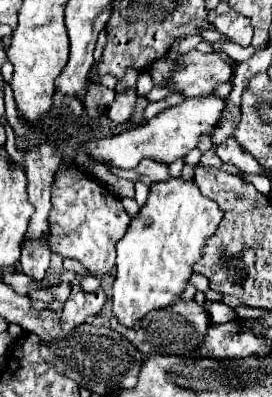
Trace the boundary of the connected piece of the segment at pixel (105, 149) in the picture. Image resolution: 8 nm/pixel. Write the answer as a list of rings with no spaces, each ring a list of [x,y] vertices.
[[[206,94],[200,98],[186,98],[182,104],[172,106],[172,108],[156,114],[146,124],[124,130],[112,138],[88,142],[82,146],[82,150],[86,154],[90,154],[92,158],[112,160],[112,166],[116,166],[116,168],[138,166],[142,158],[150,158],[156,162],[170,164],[178,158],[184,158],[192,148],[196,148],[202,134],[212,134],[212,130],[216,128],[224,108],[226,108],[226,98],[220,98],[216,94]]]

